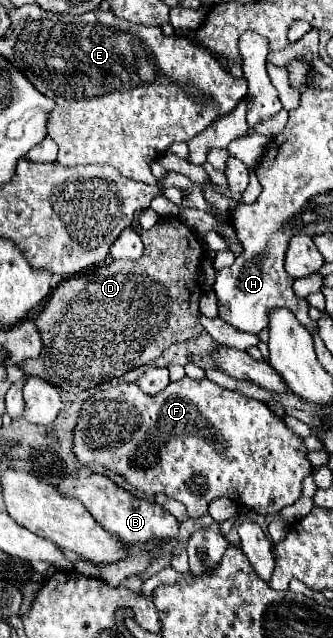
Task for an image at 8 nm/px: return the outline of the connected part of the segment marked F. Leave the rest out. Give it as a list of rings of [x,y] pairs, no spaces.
[[[184,377],[170,383],[158,395],[146,395],[136,383],[120,383],[108,391],[90,397],[74,429],[74,453],[82,465],[100,463],[122,475],[132,487],[146,495],[164,493],[188,509],[190,517],[204,517],[208,505],[218,497],[228,497],[260,515],[274,515],[282,507],[302,497],[302,481],[312,473],[302,439],[270,411],[262,401],[226,391],[216,383]]]

